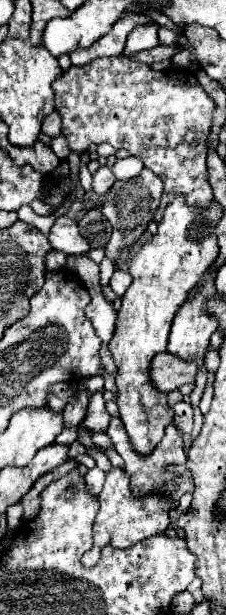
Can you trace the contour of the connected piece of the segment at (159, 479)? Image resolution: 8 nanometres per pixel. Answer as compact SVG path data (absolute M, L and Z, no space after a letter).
M112 417L108 429L106 429L106 435L110 437L114 449L120 453L120 457L124 459L124 471L128 473L130 477L130 485L134 489L136 495L146 495L150 491L158 491L158 493L166 493L166 495L184 495L184 493L192 493L194 491L194 481L190 481L190 475L176 475L176 473L170 473L166 467L172 465L174 461L186 461L186 453L184 453L184 439L180 435L180 431L174 427L174 425L168 425L166 427L166 435L164 439L156 445L156 449L142 457L140 453L134 453L134 447L130 447L130 439L122 427L122 421L120 417Z

